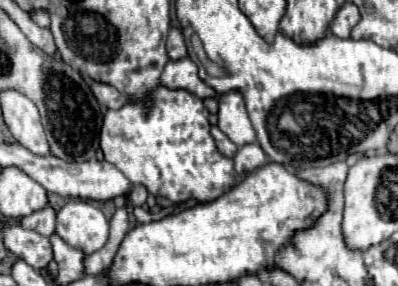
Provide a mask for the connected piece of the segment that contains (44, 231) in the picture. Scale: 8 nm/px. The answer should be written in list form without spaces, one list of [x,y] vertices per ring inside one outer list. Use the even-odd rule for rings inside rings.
[[[47,205],[45,209],[41,211],[35,211],[31,213],[29,217],[21,219],[21,225],[25,229],[31,229],[31,231],[37,231],[45,237],[51,237],[55,233],[55,211],[51,205]]]

